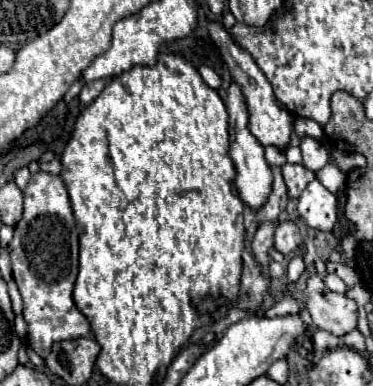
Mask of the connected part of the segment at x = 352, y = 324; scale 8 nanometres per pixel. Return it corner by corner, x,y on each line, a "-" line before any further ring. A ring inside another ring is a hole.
309,267
305,307
309,309
317,329
345,335
357,327
357,303
341,293
331,293
315,267

